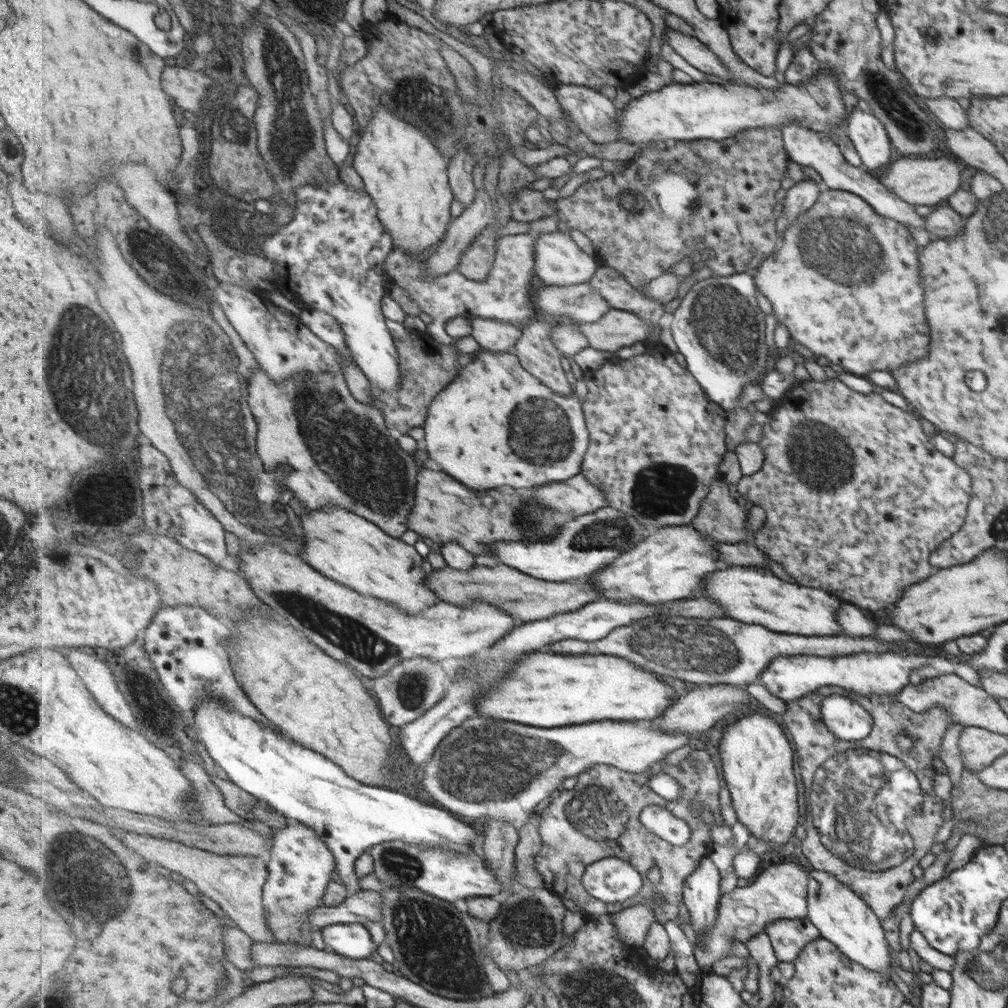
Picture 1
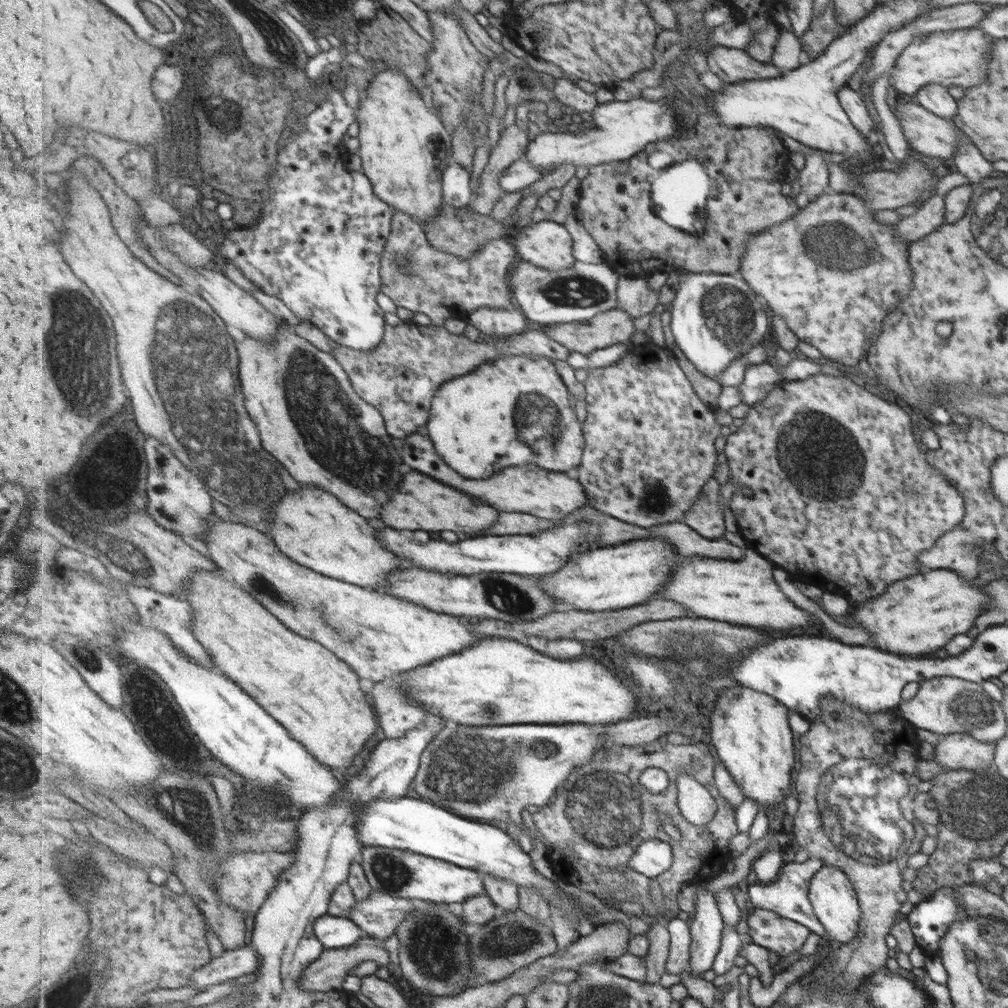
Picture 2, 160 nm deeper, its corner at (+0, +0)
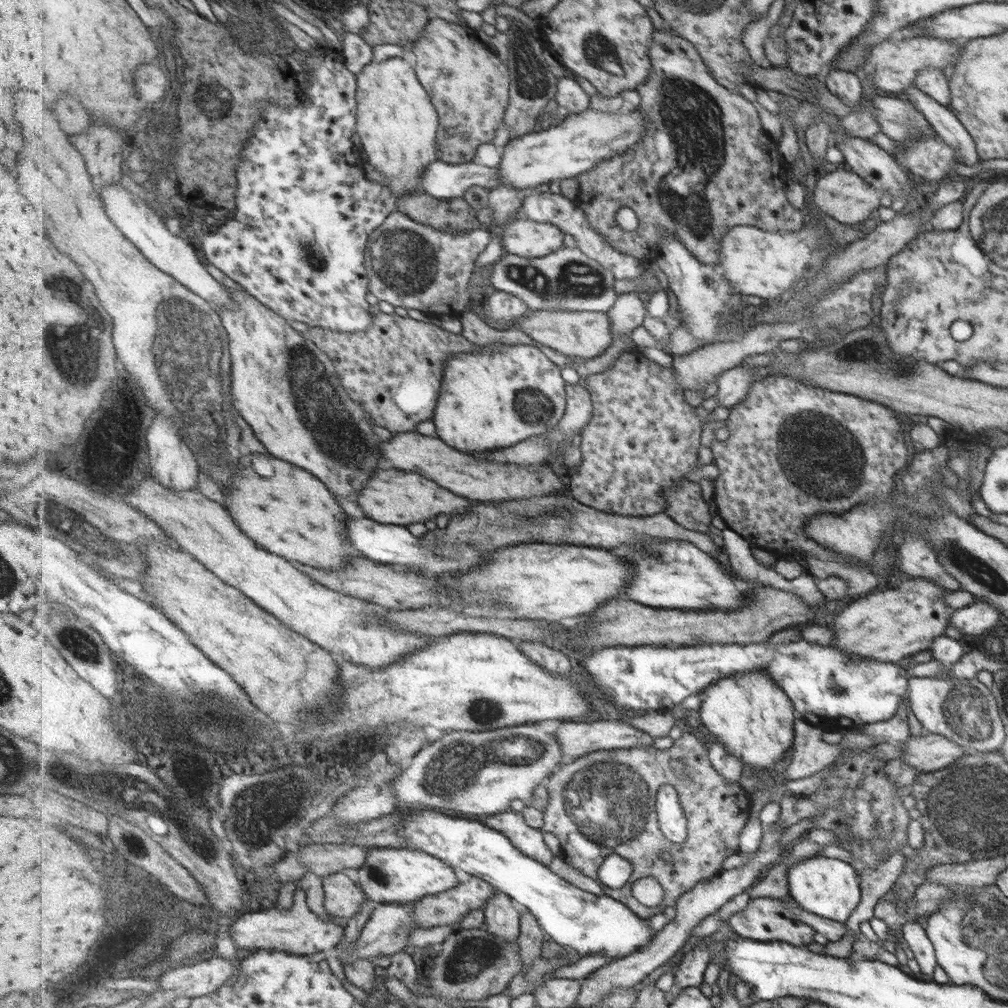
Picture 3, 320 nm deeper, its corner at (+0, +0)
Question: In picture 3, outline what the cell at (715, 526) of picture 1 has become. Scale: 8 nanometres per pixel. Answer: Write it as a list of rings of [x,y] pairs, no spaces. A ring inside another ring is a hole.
[[[685,479],[668,492],[666,513],[681,526],[704,533],[708,529],[711,517],[701,493],[699,482]]]

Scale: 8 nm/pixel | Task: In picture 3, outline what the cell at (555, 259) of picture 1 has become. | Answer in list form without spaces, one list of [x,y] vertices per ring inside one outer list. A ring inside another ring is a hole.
[[[528,218],[515,220],[503,229],[501,243],[511,254],[537,258],[551,255],[563,248],[565,232],[550,223]]]

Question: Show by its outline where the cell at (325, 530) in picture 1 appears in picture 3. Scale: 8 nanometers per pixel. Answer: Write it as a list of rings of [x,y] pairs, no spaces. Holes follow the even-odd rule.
[[[245,456],[245,460],[241,460],[241,470],[237,472],[237,476],[233,478],[233,486],[227,494],[226,508],[232,517],[244,532],[252,537],[261,548],[268,549],[271,553],[293,562],[294,564],[302,563],[313,568],[325,568],[325,570],[337,570],[337,568],[345,568],[351,559],[359,558],[359,550],[348,540],[348,518],[340,502],[335,498],[331,498],[331,492],[327,490],[327,486],[313,476],[311,472],[289,464],[285,460],[279,460],[275,456],[271,456],[271,464],[275,474],[263,476],[257,474],[251,466],[253,466],[253,456]]]

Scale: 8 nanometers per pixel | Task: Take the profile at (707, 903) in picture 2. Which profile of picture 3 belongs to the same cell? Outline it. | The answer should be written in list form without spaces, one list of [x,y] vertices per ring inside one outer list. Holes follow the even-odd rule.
[[[702,941],[687,952],[674,970],[676,990],[689,987],[701,987],[703,974],[710,962],[711,948],[706,947]]]

